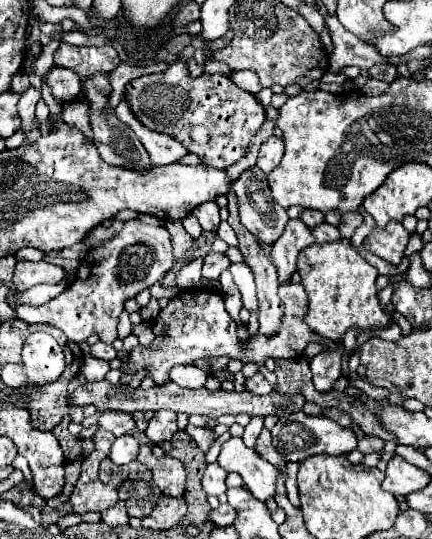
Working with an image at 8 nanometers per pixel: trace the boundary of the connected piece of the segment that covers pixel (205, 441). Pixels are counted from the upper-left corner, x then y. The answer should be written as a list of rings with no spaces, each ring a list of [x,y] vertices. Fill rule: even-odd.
[[[187,424],[187,434],[197,442],[197,446],[207,454],[207,450],[211,448],[211,442],[215,440],[215,436],[213,436],[213,432],[209,432],[209,430],[205,430],[205,428],[197,428],[197,426],[193,426],[193,424]]]

